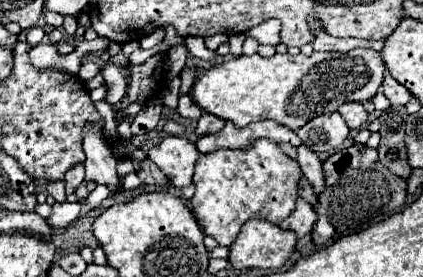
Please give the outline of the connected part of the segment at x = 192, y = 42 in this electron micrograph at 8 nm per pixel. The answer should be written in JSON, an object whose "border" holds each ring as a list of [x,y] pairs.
{"border":[[[187,37],[185,39],[185,45],[187,45],[187,49],[189,49],[189,53],[193,57],[199,57],[199,59],[217,59],[217,53],[209,51],[205,47],[205,43],[203,43],[201,37]]]}

